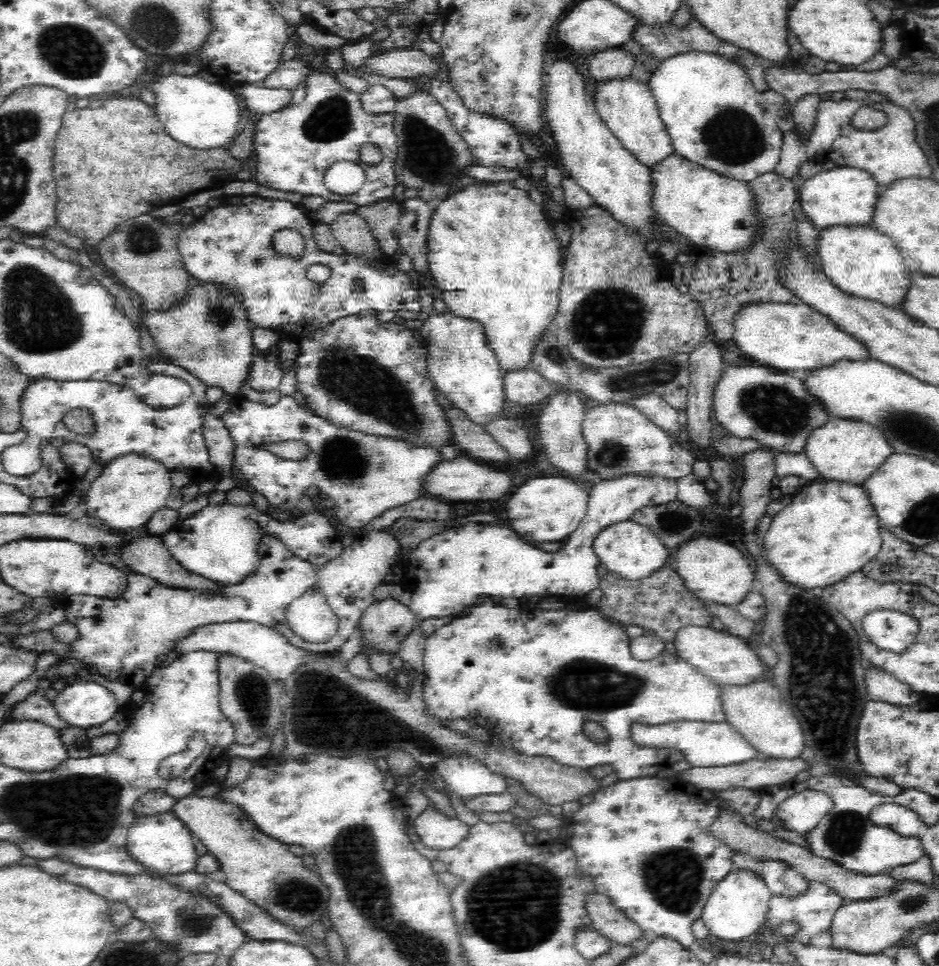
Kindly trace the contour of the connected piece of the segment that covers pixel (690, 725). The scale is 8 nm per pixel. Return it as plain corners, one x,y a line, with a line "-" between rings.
676,721
663,725
631,726
631,741
638,748
678,750
693,767
730,766
756,758
757,750
728,722
706,723
700,721

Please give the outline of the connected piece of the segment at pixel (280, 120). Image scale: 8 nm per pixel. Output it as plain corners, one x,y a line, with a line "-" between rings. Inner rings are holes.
312,71
305,84
306,98
300,104
290,105
278,112
263,114
255,127
254,148
258,156
258,184
270,189
300,192
304,196
322,196
331,202
351,202
357,206
375,204
378,200
393,196
397,185
395,160
397,157
397,138
393,131
393,113
368,114
362,107
360,96
346,89
336,77
324,72
-
364,144
375,146
382,155
382,162
373,166
360,159
-
341,160
351,160
364,169
366,179
357,193
342,196
330,192
324,184
326,168

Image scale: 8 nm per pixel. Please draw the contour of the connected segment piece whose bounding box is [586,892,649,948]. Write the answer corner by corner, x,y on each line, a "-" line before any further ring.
594,893
586,902
586,910
592,919
593,929
618,946
628,948
649,936
634,921
628,920
611,905
610,900

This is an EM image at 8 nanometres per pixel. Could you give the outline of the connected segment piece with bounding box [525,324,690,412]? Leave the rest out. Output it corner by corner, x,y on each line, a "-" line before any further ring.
550,324
550,327
546,327
538,335
531,351
532,356
526,364
526,368
534,369
550,382
560,384
566,389
578,389
585,400
590,398
590,400
586,400
590,405
609,402
632,405
631,400
633,398
646,391
652,391
658,393
672,408
679,412
686,412
688,408
688,390
690,388
688,353
679,352
642,362
642,364
629,364
628,366
622,366
622,368
587,372
587,370
579,368
577,362
570,356
568,349
560,344
553,324

